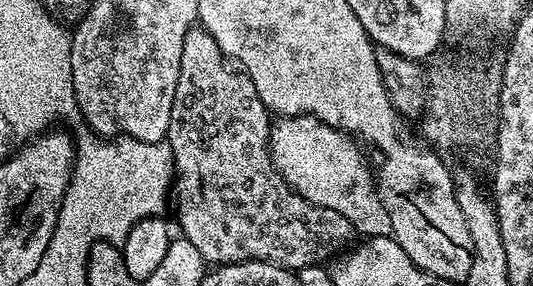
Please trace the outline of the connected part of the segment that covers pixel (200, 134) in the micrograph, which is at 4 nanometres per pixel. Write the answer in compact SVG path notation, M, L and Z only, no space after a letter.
M193 26L186 34L186 42L182 44L182 66L178 70L178 86L174 86L174 106L170 110L170 126L166 143L168 149L172 151L172 166L175 172L174 176L174 208L176 204L176 220L180 223L183 239L188 240L197 248L198 254L202 254L205 265L223 266L226 264L238 264L242 260L266 260L270 264L277 264L283 268L299 270L306 266L315 264L324 264L340 255L353 243L354 237L353 224L338 210L329 208L320 208L317 204L312 204L302 194L298 194L286 182L286 178L274 166L272 161L272 150L268 146L268 139L272 137L273 123L268 120L270 110L258 98L258 90L254 90L254 82L239 67L230 63L229 57L225 56L218 42L203 26Z

